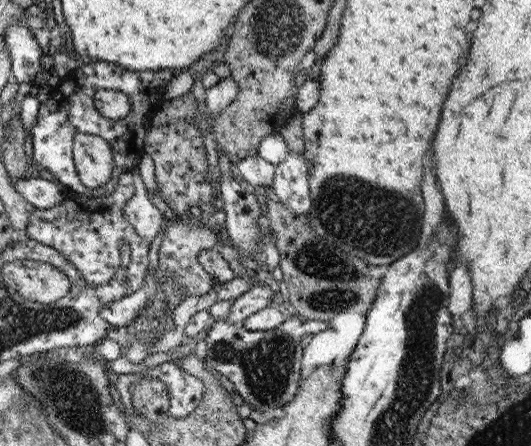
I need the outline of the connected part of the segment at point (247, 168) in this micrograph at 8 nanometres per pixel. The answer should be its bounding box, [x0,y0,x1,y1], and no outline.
[235,155,276,190]

